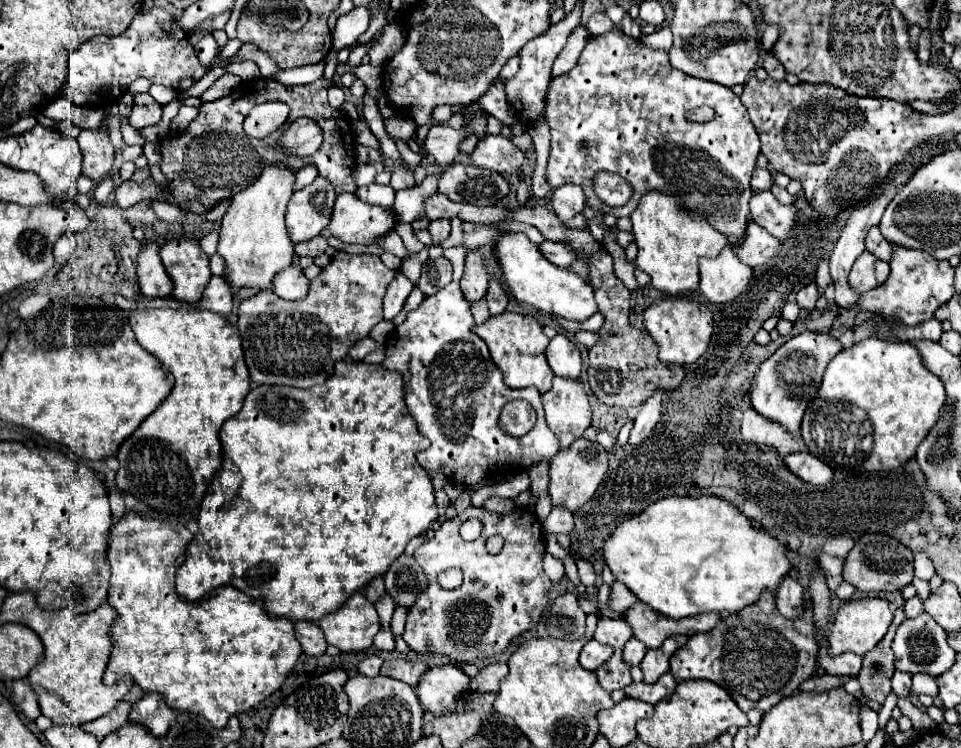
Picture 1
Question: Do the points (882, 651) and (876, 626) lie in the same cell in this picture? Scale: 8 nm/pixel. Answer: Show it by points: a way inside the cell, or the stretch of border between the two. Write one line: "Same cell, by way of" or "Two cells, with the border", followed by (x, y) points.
Two cells, with the border (863, 656), (873, 650), (887, 633), (894, 618), (893, 609)

